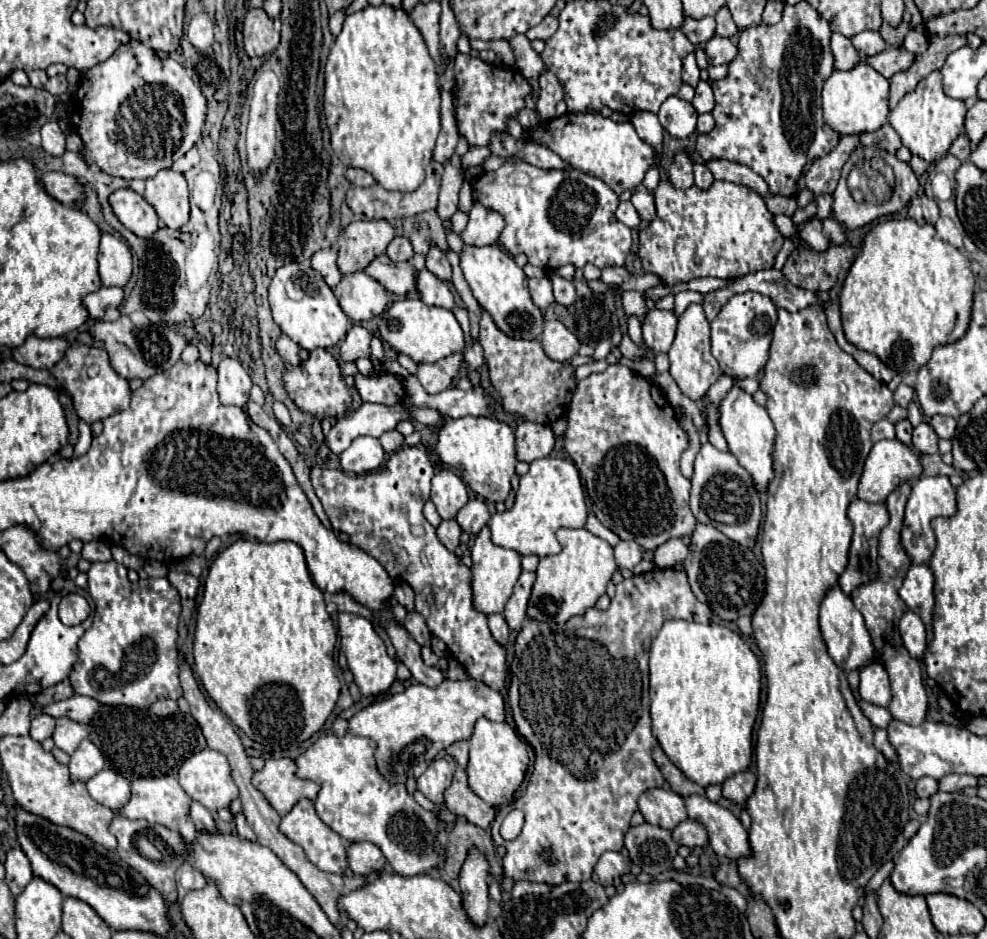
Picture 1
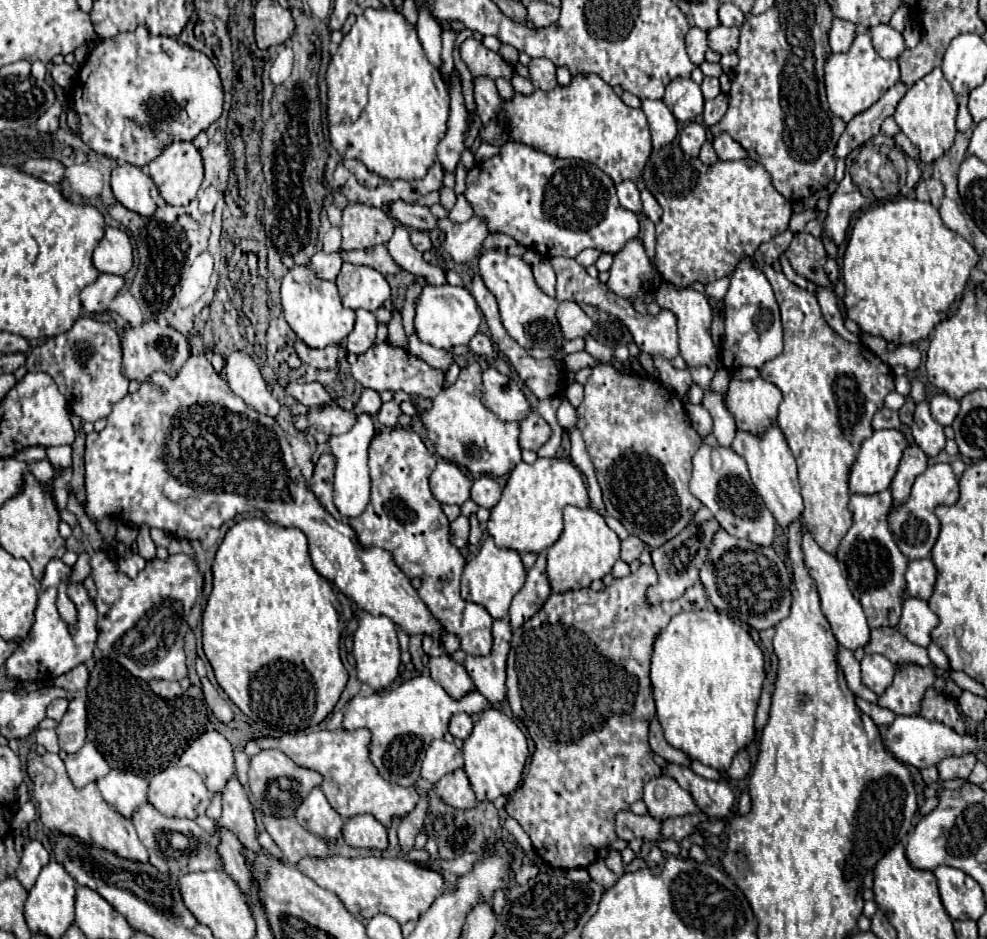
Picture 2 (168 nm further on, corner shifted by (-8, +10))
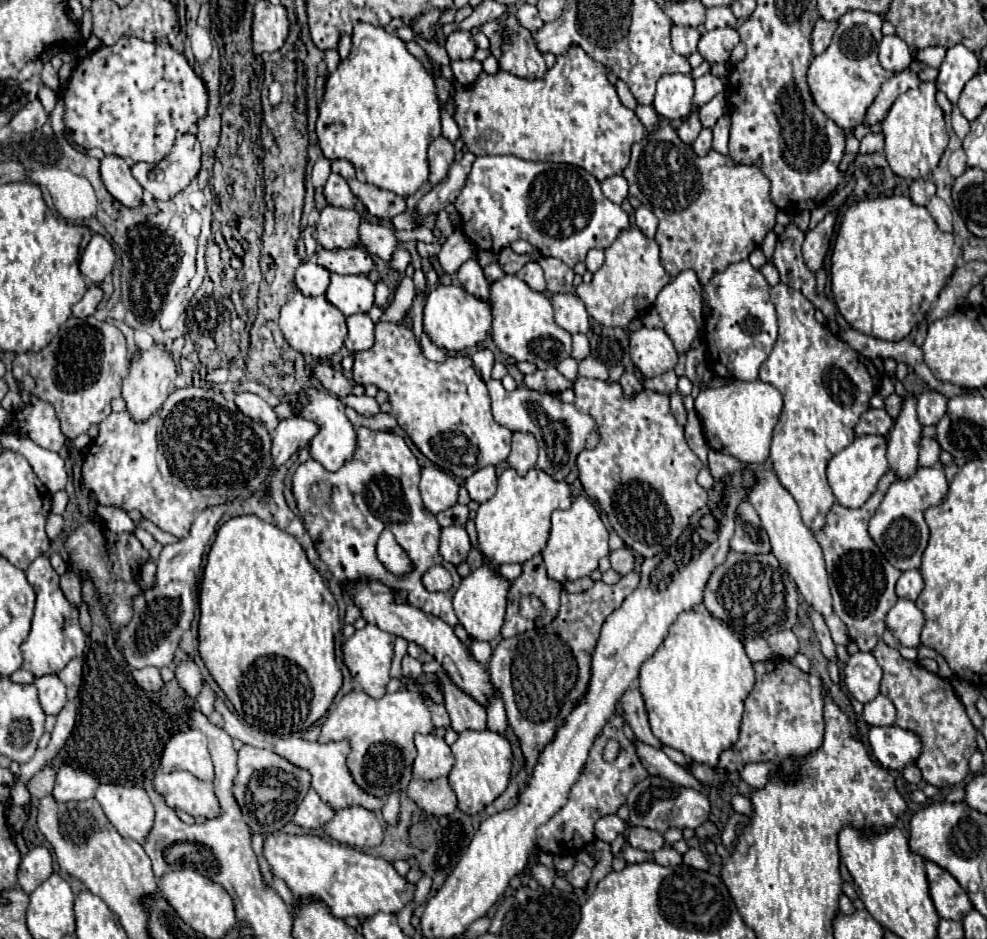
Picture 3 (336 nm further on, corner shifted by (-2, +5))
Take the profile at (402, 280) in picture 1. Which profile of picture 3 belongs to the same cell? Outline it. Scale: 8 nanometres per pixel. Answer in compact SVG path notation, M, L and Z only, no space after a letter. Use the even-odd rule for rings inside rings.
M362 246L320 250L316 262L324 266L328 272L336 274L368 274L374 266L370 254Z

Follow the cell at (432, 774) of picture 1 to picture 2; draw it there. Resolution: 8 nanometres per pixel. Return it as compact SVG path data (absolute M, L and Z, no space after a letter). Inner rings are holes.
M436 739L430 749L426 751L426 757L422 761L422 779L430 781L432 785L436 785L444 775L452 773L454 769L458 769L458 749L452 743L446 743L444 739Z

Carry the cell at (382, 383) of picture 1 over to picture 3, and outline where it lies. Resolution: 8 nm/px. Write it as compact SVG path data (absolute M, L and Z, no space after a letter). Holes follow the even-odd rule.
M406 312L400 322L378 322L376 324L376 342L370 350L356 352L354 354L354 382L356 384L374 384L376 388L388 392L388 402L392 406L392 416L396 416L402 430L410 436L410 440L418 446L418 450L432 460L442 470L458 476L468 478L476 470L508 458L510 452L510 438L512 432L504 426L500 426L490 408L490 396L484 380L474 370L470 356L448 356L444 362L430 362L412 332L412 314Z

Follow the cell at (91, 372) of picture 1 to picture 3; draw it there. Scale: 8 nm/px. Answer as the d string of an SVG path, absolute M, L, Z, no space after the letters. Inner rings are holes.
M70 316L46 348L40 352L16 354L12 374L22 384L22 390L54 406L62 434L68 440L74 440L76 436L86 434L92 424L106 420L110 414L110 402L120 396L128 366L126 340L114 324L102 322L94 316L84 320Z

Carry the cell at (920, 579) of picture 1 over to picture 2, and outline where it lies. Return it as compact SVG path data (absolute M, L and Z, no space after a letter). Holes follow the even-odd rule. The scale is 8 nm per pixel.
M914 559L908 563L906 571L906 589L912 597L928 601L936 583L936 567L932 559Z

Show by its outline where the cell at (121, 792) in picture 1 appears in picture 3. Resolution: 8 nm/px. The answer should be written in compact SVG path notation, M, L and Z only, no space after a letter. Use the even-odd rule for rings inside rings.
M100 784L96 800L116 830L140 844L154 824L154 806L142 788L124 788L116 784Z

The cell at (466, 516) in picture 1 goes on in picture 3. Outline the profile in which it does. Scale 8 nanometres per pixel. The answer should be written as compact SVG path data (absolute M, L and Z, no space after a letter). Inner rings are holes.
M494 466L480 468L470 478L466 478L464 486L466 486L472 500L476 500L480 504L490 500L496 492L496 468Z

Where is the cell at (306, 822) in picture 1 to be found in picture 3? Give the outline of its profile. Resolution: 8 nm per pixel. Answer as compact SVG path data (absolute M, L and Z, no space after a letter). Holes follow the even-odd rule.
M310 788L294 814L294 822L304 830L312 830L312 828L322 828L326 822L332 820L332 816L334 816L334 810L320 800L316 790Z

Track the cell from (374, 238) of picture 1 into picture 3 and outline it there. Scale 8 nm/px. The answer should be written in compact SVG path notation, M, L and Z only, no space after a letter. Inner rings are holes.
M326 206L320 212L314 238L320 246L328 250L352 248L358 246L358 224L360 224L360 216L356 210Z

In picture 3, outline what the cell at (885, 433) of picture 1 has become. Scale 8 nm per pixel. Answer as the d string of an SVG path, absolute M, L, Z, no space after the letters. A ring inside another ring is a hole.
M868 408L860 416L858 424L854 426L854 432L856 432L856 436L866 436L866 434L880 434L880 436L884 436L884 434L890 432L892 424L894 424L894 420L886 414L886 410L882 410L882 408L880 410Z

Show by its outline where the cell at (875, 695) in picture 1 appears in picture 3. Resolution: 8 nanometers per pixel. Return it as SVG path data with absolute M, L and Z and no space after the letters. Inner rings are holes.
M856 652L842 668L842 682L858 702L866 704L878 696L882 668L870 652Z

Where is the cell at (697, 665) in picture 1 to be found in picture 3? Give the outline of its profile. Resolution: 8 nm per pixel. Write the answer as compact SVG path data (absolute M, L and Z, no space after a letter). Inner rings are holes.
M682 612L670 626L666 640L656 654L642 664L638 680L654 736L662 744L684 752L688 758L700 764L718 766L718 756L738 740L744 700L754 686L752 662L744 652L744 644L734 636L730 626L710 616L710 612Z

